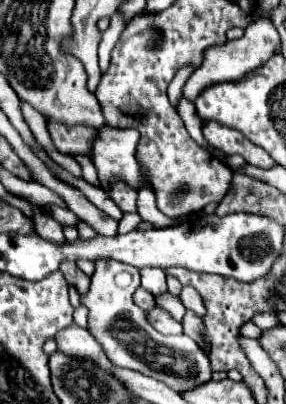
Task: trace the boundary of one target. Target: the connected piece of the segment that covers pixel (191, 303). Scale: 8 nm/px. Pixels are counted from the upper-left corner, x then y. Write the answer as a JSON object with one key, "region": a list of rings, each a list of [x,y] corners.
{"region":[[[184,286],[182,288],[182,294],[180,294],[180,300],[182,300],[182,304],[188,308],[188,310],[192,310],[192,312],[196,312],[200,318],[204,316],[204,302],[202,302],[202,298],[200,298],[200,294],[194,290],[194,288],[190,288],[190,286]]]}

